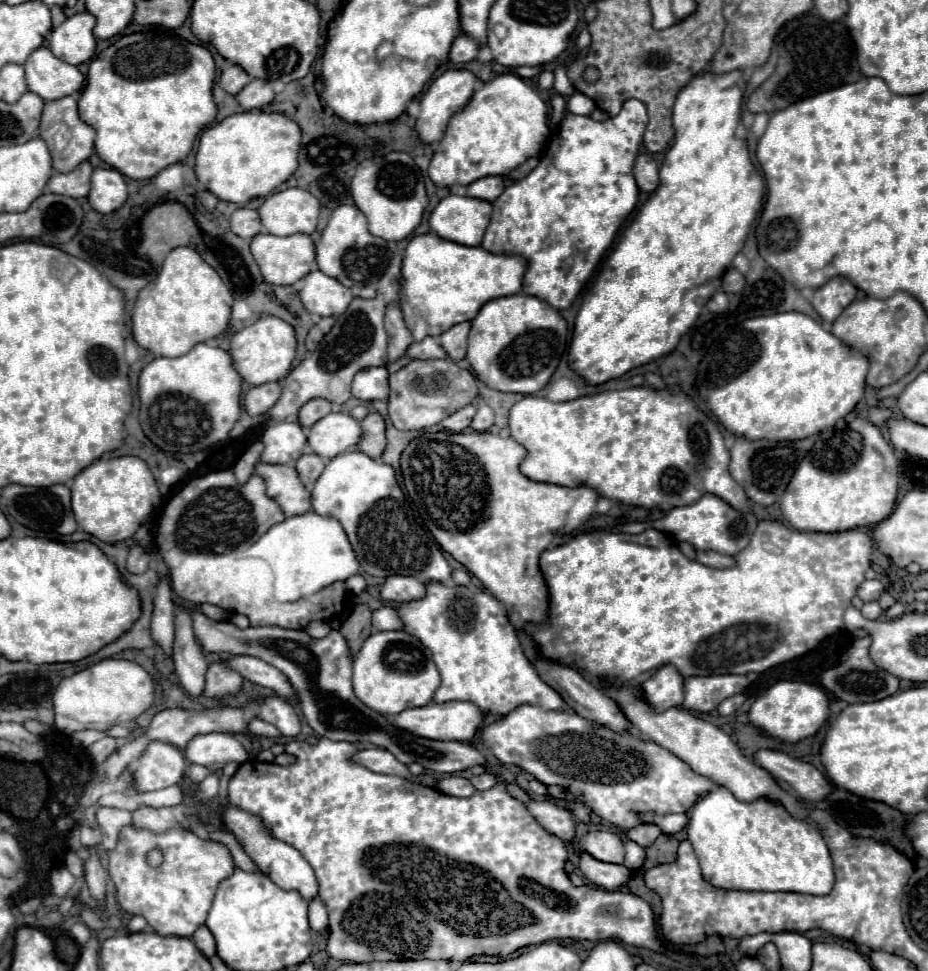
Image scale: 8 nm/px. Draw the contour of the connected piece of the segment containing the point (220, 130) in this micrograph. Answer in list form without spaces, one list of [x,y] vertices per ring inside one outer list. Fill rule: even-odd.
[[[263,111],[237,113],[201,133],[195,173],[221,201],[245,205],[255,197],[267,197],[297,171],[299,145],[301,129],[289,117]]]

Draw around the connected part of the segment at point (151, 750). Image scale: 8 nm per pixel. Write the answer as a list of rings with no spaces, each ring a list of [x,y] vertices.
[[[151,741],[145,753],[133,761],[133,789],[139,793],[165,789],[175,785],[185,773],[185,757],[183,753],[169,743]]]

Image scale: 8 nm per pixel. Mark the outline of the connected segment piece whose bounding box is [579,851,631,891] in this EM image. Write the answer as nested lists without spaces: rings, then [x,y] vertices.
[[[579,851],[579,869],[589,881],[593,881],[597,887],[603,887],[607,891],[615,891],[627,885],[631,879],[631,871],[625,865],[597,861],[585,851]]]

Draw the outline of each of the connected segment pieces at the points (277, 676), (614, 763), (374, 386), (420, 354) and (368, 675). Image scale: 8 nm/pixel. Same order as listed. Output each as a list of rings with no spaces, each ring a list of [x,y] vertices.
[[[231,657],[227,661],[235,671],[239,671],[245,679],[257,683],[257,685],[263,685],[263,687],[269,687],[273,689],[277,695],[285,697],[285,699],[291,699],[293,703],[297,703],[297,693],[293,689],[293,685],[289,683],[289,679],[279,671],[275,669],[273,665],[257,659],[257,657]]]
[[[521,705],[501,721],[485,725],[481,729],[485,747],[505,765],[517,765],[531,773],[537,781],[545,785],[559,785],[573,793],[579,793],[581,799],[599,815],[601,819],[617,827],[637,827],[639,811],[657,811],[667,813],[687,813],[695,799],[711,791],[711,779],[695,773],[685,761],[675,757],[671,751],[659,747],[655,741],[643,739],[639,733],[617,733],[597,721],[579,717],[571,709],[545,711],[537,705]]]
[[[373,367],[363,369],[353,379],[353,395],[361,401],[375,401],[375,399],[387,399],[389,395],[389,383],[387,383],[389,371],[385,367]]]
[[[425,337],[423,341],[413,343],[407,349],[407,355],[413,357],[413,359],[441,359],[441,357],[447,357],[445,349],[441,349],[437,339],[433,339],[433,337]]]
[[[377,631],[367,637],[361,651],[353,659],[355,695],[381,715],[397,715],[409,707],[431,703],[441,677],[429,649],[405,631]]]

